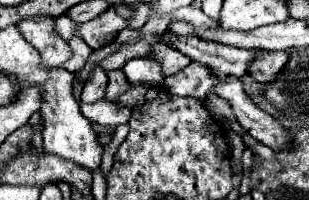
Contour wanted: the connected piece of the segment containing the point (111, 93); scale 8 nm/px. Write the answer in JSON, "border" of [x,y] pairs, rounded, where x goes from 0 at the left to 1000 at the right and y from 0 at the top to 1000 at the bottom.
{"border":[[[359,350],[346,360],[346,435],[340,495],[353,505],[379,505],[395,465],[417,440],[417,410],[398,370],[395,350]]]}

